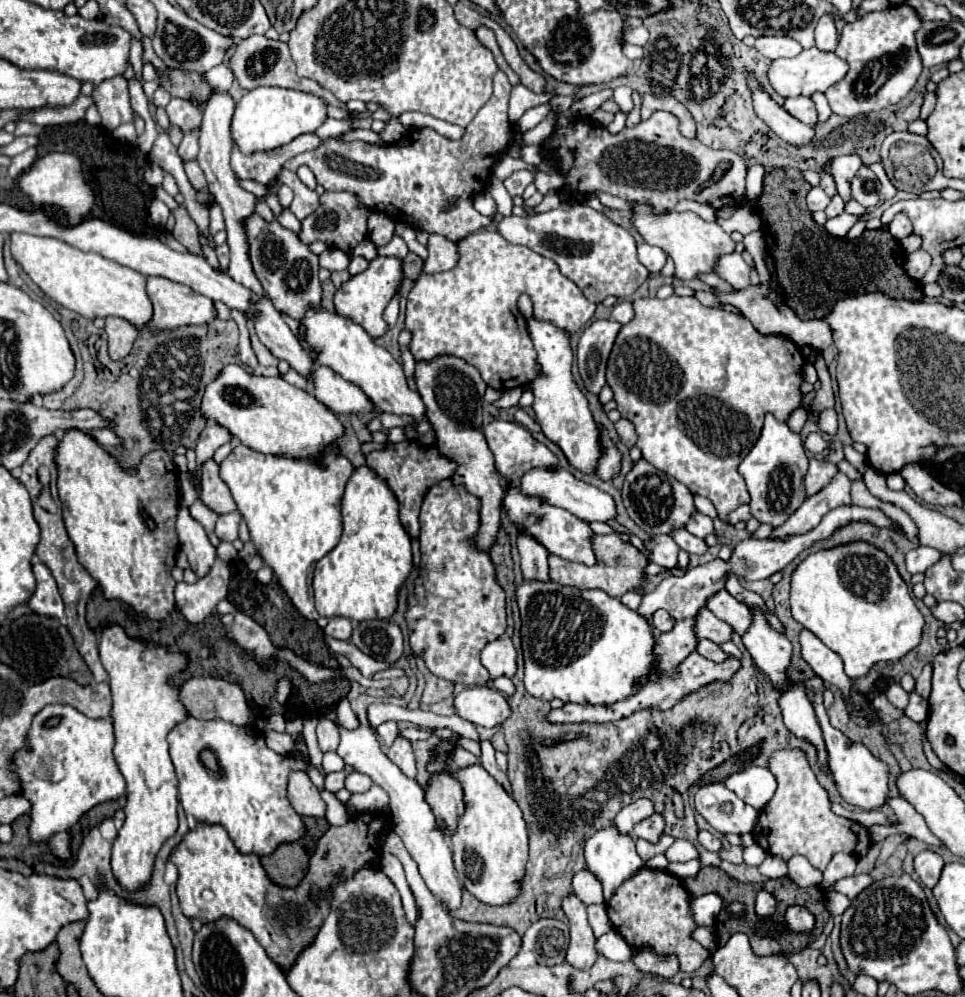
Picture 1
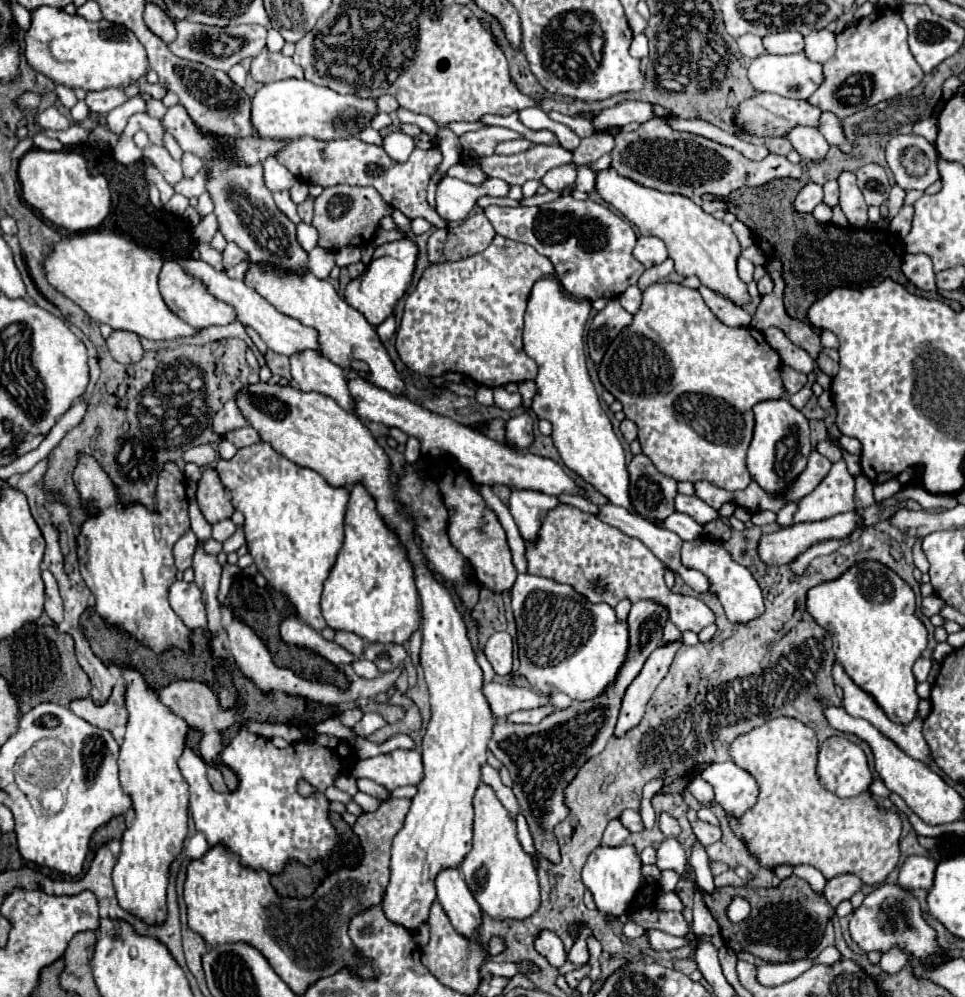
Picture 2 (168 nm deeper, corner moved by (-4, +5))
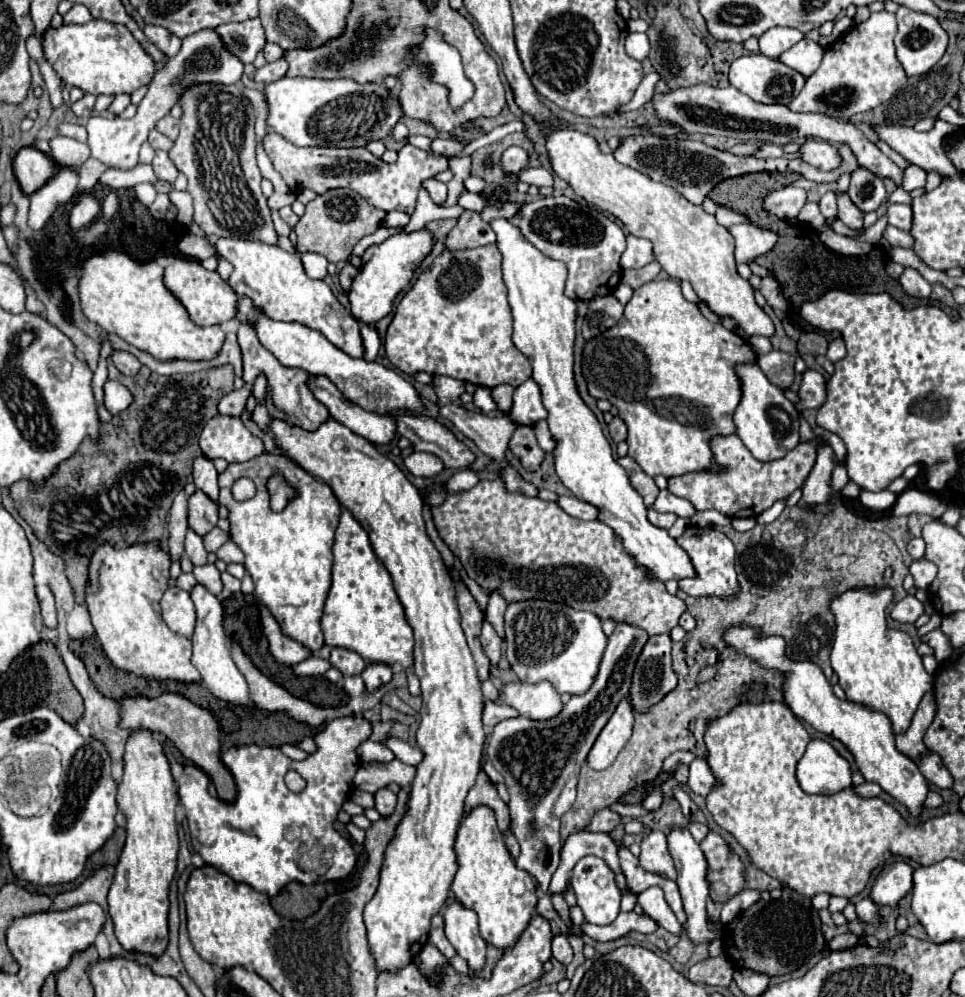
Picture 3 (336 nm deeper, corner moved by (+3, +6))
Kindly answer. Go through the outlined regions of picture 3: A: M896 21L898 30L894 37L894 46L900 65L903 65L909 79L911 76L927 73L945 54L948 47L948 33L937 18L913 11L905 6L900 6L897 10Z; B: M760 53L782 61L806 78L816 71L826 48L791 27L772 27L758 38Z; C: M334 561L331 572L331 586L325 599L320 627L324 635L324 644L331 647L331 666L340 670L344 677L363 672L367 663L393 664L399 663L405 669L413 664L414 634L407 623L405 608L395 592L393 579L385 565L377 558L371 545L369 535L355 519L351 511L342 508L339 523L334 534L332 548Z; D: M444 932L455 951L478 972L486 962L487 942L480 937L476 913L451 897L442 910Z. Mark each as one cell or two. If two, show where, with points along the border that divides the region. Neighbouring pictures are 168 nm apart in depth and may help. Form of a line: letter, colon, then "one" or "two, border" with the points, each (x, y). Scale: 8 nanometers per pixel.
A: one
B: two, border (803, 35), (790, 47), (777, 58)
C: two, border (332, 648), (350, 648), (367, 662)
D: one

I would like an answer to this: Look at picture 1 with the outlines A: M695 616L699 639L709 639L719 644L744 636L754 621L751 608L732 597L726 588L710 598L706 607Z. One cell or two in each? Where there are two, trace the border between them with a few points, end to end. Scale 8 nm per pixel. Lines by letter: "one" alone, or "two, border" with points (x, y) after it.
A: two, border (705, 607), (719, 618), (725, 620), (731, 626), (736, 636)

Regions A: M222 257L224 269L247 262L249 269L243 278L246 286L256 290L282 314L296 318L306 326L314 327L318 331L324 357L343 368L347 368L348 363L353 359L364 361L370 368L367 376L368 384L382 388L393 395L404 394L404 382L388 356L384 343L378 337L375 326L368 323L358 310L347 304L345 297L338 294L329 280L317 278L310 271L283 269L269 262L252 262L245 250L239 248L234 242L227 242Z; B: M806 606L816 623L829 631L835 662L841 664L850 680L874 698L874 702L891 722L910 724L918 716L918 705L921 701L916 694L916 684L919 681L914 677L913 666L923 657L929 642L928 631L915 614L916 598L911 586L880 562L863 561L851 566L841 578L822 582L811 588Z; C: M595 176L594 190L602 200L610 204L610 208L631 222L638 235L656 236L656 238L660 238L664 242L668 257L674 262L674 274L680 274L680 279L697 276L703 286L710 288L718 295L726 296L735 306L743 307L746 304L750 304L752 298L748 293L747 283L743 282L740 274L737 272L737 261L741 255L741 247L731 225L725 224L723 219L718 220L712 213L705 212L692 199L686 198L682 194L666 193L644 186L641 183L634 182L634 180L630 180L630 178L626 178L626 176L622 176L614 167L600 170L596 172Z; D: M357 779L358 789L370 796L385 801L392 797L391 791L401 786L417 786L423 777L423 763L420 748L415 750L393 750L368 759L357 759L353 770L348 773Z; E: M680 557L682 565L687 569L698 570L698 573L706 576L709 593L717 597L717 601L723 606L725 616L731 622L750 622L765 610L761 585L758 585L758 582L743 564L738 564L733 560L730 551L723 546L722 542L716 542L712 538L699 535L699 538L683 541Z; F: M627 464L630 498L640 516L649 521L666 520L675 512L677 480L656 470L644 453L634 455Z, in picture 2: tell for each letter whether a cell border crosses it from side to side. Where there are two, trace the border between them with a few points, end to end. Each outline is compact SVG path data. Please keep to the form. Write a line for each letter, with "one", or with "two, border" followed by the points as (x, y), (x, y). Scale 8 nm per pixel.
A: one
B: one
C: one
D: two, border (357, 779), (366, 778), (376, 781), (390, 791)
E: one
F: one

